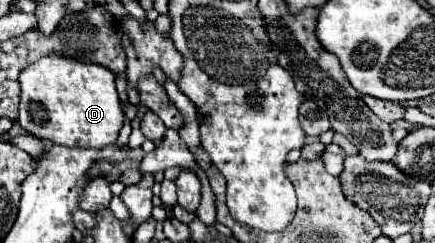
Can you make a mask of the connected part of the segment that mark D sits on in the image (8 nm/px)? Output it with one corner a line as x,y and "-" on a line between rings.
44,57
44,59
32,63
32,67
28,67
20,75
22,97
20,97
18,123
30,135
34,135
42,141
64,145
64,147
102,149
106,145
112,145
118,139
118,133
124,125
124,111
122,111
114,81
116,79
114,79
112,71
108,71
106,67
100,67
94,63
80,63
80,61
64,59
64,57

